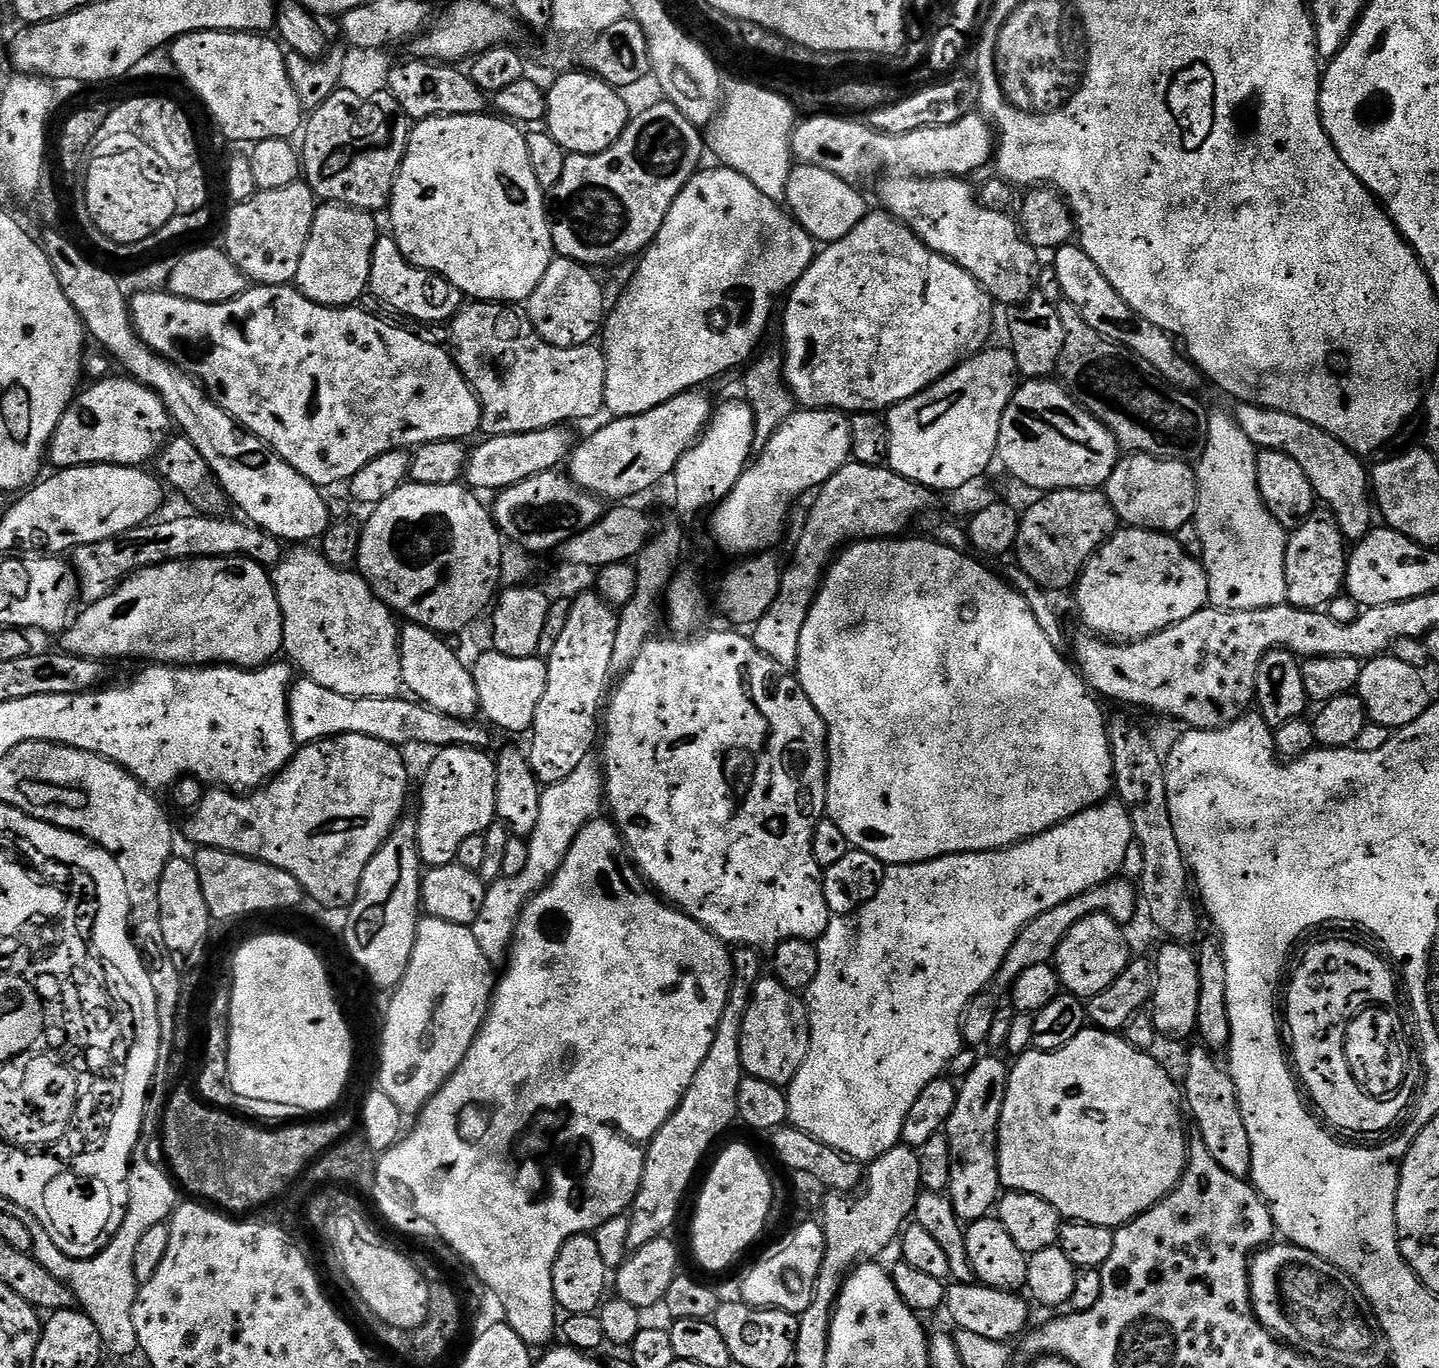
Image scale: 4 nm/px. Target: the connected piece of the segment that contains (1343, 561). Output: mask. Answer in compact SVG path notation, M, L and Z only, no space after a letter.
M1314 510L1297 528L1291 529L1288 537L1288 545L1286 546L1287 603L1293 604L1296 608L1323 609L1335 596L1344 592L1344 579L1347 569L1346 541L1338 522L1331 512Z

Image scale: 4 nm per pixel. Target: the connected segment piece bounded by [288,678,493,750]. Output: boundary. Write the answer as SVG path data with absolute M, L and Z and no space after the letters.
M300 678L288 690L288 717L292 727L292 737L297 745L312 744L316 740L328 740L332 736L346 734L366 734L397 746L404 744L433 744L433 749L441 748L478 748L487 749L493 733L483 723L469 722L450 718L421 704L415 699L404 700L400 696L386 698L350 698L346 694L334 694L318 682Z

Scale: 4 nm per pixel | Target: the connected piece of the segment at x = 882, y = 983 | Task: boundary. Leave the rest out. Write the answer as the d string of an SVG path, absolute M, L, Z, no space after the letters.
M1109 798L1093 808L1074 814L1066 822L1046 830L1042 834L1012 844L1009 848L999 848L997 852L954 852L950 856L940 856L937 860L927 860L921 864L894 864L885 867L882 886L878 886L878 894L870 902L866 902L859 910L849 916L832 916L826 930L814 947L818 954L818 974L814 974L814 982L806 989L808 1006L808 1025L810 1026L810 1046L798 1074L794 1074L791 1084L787 1085L788 1124L802 1130L818 1142L830 1146L849 1156L852 1160L871 1162L886 1154L891 1148L901 1143L902 1126L906 1123L906 1114L918 1102L918 1094L930 1086L930 1082L941 1079L948 1068L948 1063L965 1047L960 1033L960 1023L968 1004L979 992L983 992L996 979L996 972L1002 966L1010 946L1014 946L1014 938L1022 934L1022 926L1038 914L1046 914L1046 910L1054 910L1054 906L1062 906L1062 902L1070 902L1070 898L1078 898L1098 886L1115 880L1121 875L1126 850L1134 842L1132 823L1126 806L1119 799Z

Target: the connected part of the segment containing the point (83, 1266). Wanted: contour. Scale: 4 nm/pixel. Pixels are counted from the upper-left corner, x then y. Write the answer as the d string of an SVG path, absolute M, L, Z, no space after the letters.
M139 1160L131 1165L128 1173L128 1209L122 1226L118 1234L114 1234L111 1242L96 1256L76 1260L74 1263L73 1257L58 1250L58 1246L54 1246L54 1238L50 1238L50 1234L43 1231L32 1242L30 1255L39 1264L46 1266L46 1270L50 1270L50 1274L54 1274L58 1282L66 1282L70 1286L75 1303L92 1319L94 1326L101 1329L123 1316L124 1319L131 1317L138 1291L134 1274L134 1253L138 1242L152 1227L168 1224L178 1204L178 1188L169 1169L164 1166L159 1168L152 1160Z

